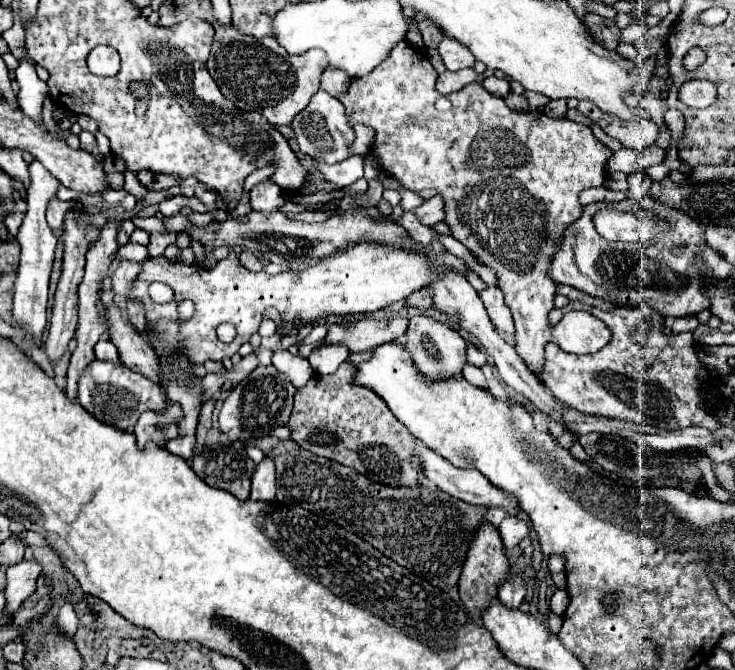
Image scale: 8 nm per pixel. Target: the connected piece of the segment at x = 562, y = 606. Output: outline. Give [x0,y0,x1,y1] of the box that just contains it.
[550,589,568,615]

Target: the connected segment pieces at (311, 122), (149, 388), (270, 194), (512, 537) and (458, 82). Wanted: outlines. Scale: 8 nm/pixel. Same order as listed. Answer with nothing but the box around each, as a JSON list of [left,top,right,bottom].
[[290,89,354,163],[78,361,166,431],[250,181,286,213],[498,517,528,549],[436,69,484,95]]

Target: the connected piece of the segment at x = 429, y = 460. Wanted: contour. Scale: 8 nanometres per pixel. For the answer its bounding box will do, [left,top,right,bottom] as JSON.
[414,443,518,515]

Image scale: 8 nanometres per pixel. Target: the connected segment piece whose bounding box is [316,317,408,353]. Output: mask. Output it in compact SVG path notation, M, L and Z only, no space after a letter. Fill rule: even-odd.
M394 317L394 319L390 319L390 321L360 319L360 321L354 323L354 325L330 325L326 339L324 339L322 343L318 343L316 349L322 347L322 345L346 345L350 353L362 353L362 351L368 351L368 349L372 349L372 347L378 347L378 345L382 345L382 343L388 343L388 341L392 341L392 339L404 335L404 333L406 333L406 325L408 325L408 319L404 319L404 317Z

